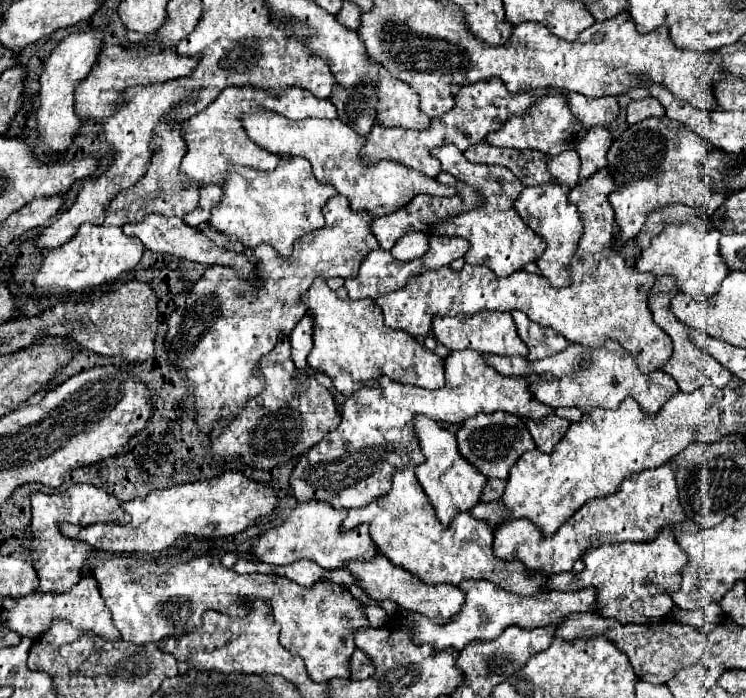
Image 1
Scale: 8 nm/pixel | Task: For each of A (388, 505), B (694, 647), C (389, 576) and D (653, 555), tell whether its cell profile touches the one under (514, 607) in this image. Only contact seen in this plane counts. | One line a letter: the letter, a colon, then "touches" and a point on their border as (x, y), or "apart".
A: touches (501, 586)
B: touches (576, 613)
C: touches (445, 619)
D: touches (578, 590)

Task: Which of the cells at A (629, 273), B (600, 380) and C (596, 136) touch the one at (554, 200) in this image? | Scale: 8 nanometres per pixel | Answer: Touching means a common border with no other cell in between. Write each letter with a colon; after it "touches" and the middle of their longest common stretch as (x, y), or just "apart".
A: touches (577, 245)
B: apart
C: apart

